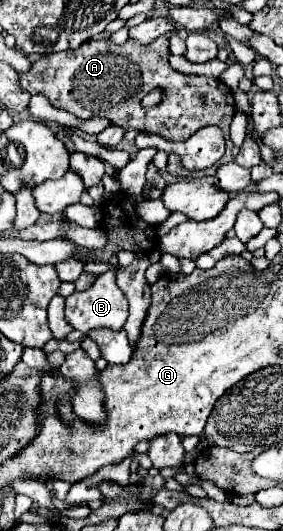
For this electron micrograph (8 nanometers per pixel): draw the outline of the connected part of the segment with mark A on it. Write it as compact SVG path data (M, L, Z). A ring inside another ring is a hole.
M157 37L149 45L141 45L133 39L127 39L123 45L99 39L87 41L73 51L43 55L31 63L29 71L19 73L19 81L21 87L31 95L45 95L53 107L65 109L81 121L91 117L107 117L125 129L157 133L169 141L187 141L197 129L205 125L219 125L227 141L227 151L221 161L233 161L229 125L235 115L235 99L231 89L219 79L183 75L169 65L167 57L169 41L165 37ZM153 89L163 89L161 105L143 109L139 101Z

